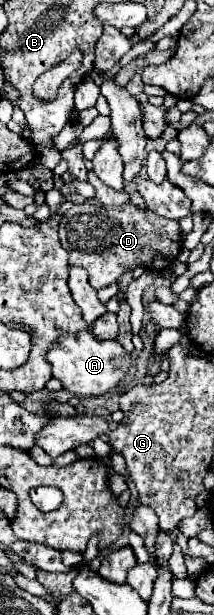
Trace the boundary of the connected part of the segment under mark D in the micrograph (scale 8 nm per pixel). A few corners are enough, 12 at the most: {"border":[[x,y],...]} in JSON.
{"border":[[73,204],[59,222],[69,264],[97,290],[123,270],[177,260],[177,220],[149,208]]}

